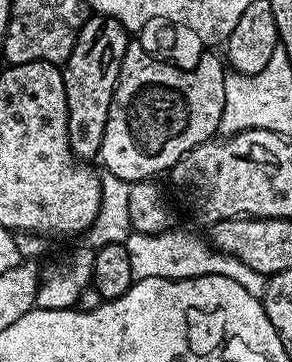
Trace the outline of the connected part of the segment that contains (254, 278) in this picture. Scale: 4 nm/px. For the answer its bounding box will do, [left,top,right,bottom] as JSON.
[124,228,266,299]

